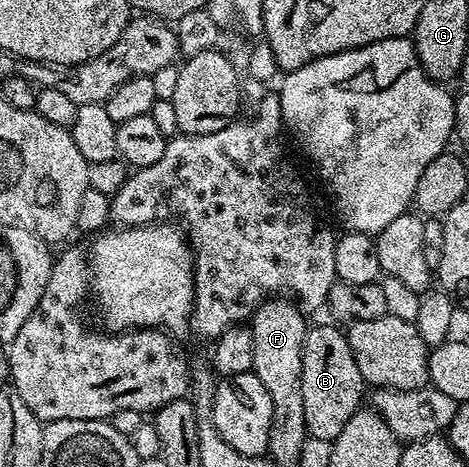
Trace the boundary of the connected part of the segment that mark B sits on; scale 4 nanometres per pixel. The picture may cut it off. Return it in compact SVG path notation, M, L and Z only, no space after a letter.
M316 327L309 330L304 338L304 356L302 357L302 409L304 420L308 426L308 435L313 439L336 439L342 429L346 429L346 421L361 410L360 398L366 392L366 384L362 373L358 373L358 361L354 361L354 353L348 344L347 334L336 327Z

